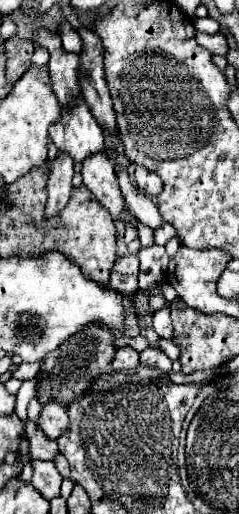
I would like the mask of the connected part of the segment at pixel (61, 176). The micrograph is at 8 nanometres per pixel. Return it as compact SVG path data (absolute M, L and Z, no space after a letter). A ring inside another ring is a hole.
M61 152L55 156L55 160L49 160L49 178L47 178L47 204L43 216L55 216L63 210L63 206L69 200L71 194L71 178L73 178L73 160L71 156L63 156Z

